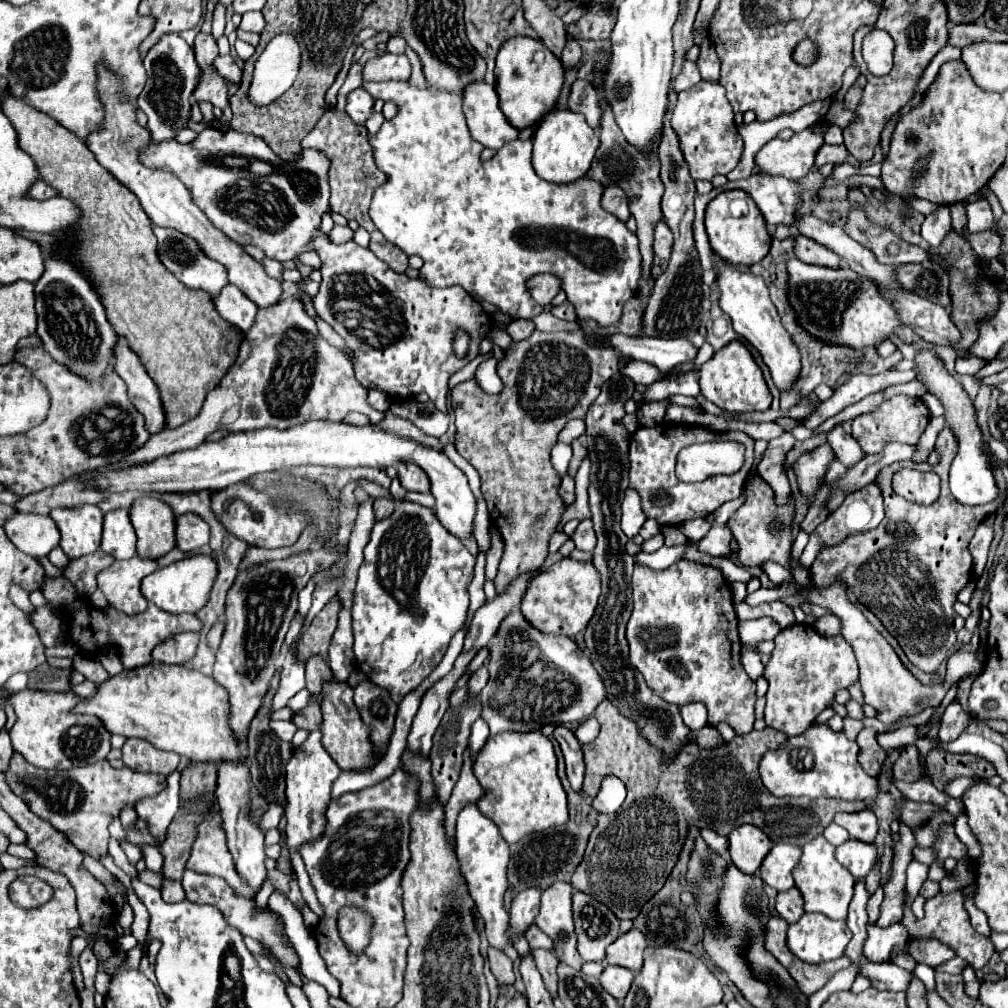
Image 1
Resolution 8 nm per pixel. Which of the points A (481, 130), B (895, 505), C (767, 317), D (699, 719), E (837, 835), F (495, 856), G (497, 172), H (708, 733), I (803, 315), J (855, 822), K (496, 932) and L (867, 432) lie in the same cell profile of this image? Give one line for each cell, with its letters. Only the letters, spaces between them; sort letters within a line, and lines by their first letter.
A
B
C
D
E
F K
G
H
I
J
L

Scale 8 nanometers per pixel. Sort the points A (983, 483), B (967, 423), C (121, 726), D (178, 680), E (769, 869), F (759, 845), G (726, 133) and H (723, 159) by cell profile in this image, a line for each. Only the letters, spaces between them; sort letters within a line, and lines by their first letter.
A B
C D
E
F
G H

